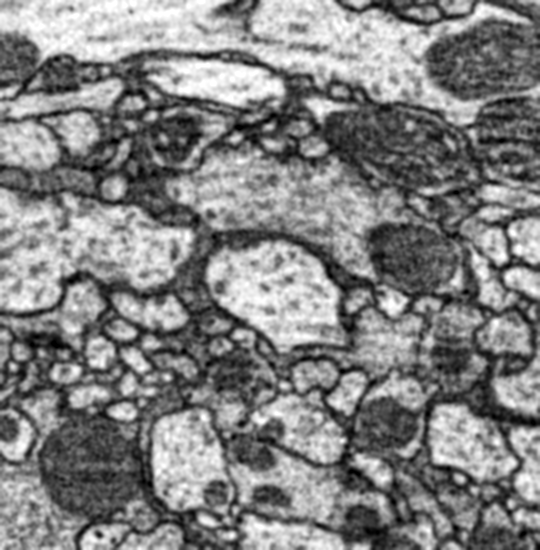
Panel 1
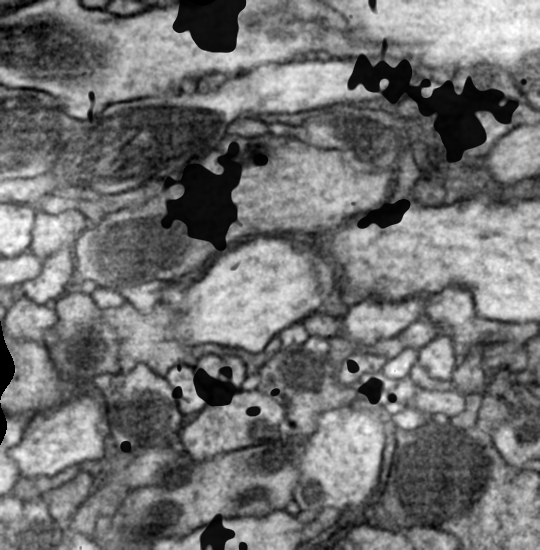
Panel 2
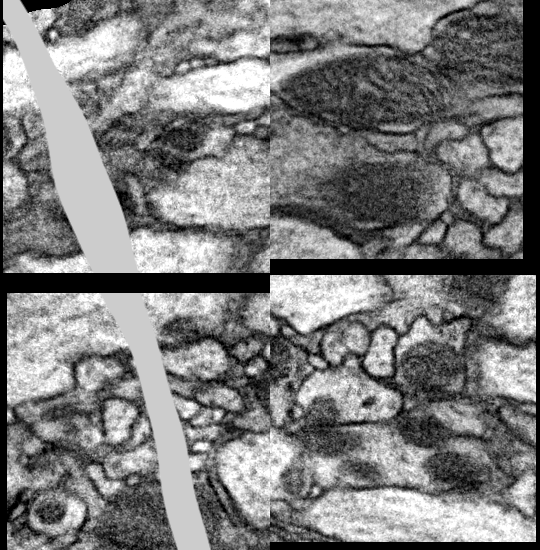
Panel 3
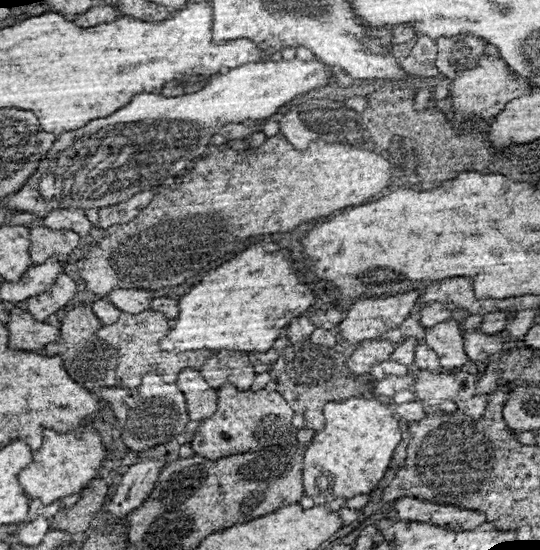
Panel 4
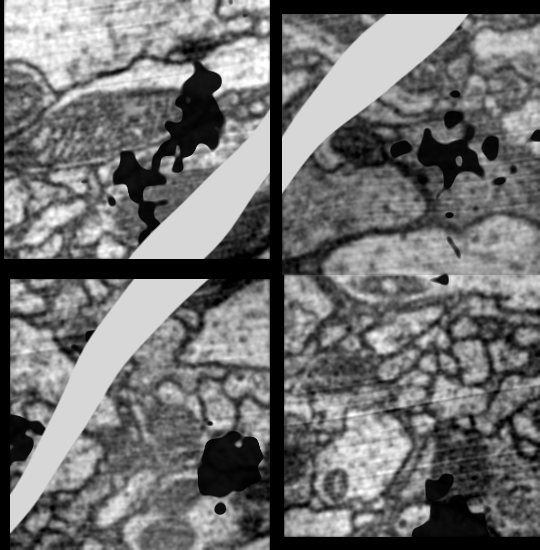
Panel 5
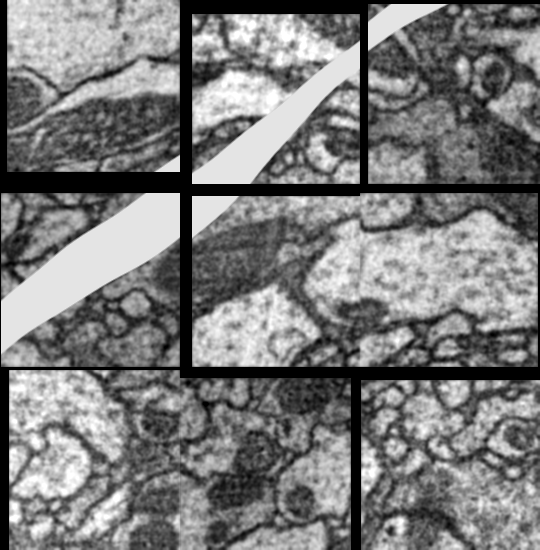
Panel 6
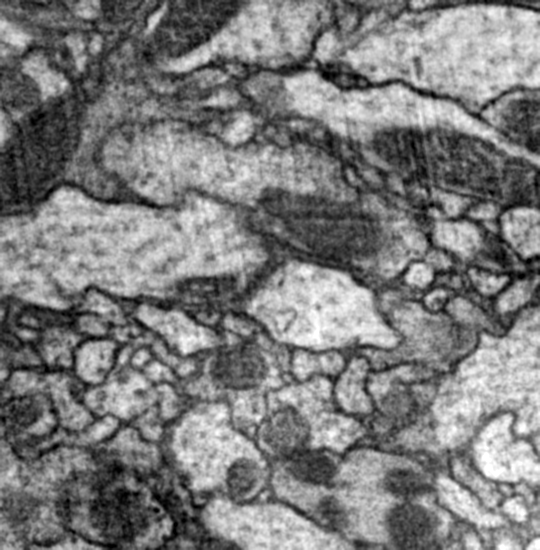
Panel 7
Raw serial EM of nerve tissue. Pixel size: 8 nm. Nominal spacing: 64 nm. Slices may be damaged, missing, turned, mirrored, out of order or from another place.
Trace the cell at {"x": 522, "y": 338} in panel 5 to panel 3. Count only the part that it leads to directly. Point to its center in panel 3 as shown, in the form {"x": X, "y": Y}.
{"x": 78, "y": 421}

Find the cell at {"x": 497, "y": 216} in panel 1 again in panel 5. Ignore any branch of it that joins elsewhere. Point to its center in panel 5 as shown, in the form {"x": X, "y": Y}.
{"x": 77, "y": 178}

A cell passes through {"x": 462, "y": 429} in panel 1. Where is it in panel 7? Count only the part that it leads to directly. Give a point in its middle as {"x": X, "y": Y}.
{"x": 501, "y": 458}

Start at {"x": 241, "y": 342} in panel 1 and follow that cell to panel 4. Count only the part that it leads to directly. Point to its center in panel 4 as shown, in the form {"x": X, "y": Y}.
{"x": 302, "y": 329}

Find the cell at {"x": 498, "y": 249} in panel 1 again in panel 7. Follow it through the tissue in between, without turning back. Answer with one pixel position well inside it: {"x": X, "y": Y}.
{"x": 485, "y": 212}

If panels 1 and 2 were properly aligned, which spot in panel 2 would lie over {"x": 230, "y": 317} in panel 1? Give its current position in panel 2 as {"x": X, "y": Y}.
{"x": 307, "y": 319}

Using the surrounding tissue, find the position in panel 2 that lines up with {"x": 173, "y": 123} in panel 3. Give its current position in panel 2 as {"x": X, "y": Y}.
{"x": 348, "y": 107}

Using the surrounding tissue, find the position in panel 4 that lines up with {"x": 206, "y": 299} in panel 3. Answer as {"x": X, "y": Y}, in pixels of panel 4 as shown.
{"x": 353, "y": 259}

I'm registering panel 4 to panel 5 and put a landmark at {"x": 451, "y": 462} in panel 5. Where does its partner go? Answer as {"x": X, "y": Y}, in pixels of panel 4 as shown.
{"x": 438, "y": 451}

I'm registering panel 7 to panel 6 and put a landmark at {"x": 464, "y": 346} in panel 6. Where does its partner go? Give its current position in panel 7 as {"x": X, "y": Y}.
{"x": 82, "y": 324}

